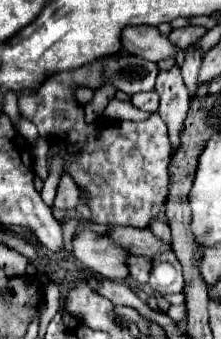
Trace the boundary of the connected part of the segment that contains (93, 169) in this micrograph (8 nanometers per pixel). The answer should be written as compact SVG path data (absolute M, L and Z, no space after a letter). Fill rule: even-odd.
M152 114L144 122L112 122L112 120L96 120L92 124L84 124L80 130L68 132L68 142L72 146L80 146L80 154L70 158L64 172L74 178L74 182L84 190L86 204L92 212L92 220L96 224L122 224L148 228L152 220L160 214L166 196L168 196L168 162L172 154L172 146L168 140L166 124L160 114Z

